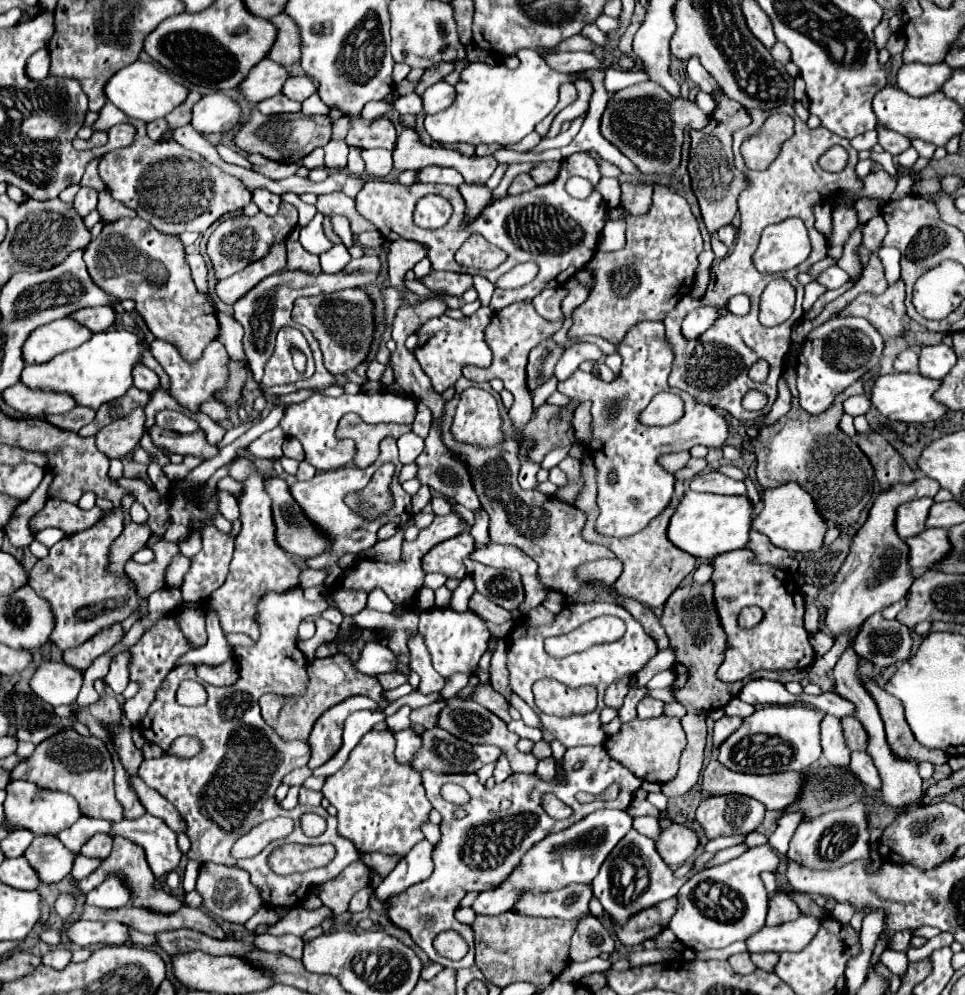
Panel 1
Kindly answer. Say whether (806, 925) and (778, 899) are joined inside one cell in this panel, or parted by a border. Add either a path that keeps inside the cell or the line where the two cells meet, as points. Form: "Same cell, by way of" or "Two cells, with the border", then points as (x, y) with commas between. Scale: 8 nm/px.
Two cells, with the border (766, 925), (770, 927), (780, 926), (781, 924), (785, 924), (785, 922), (792, 922), (793, 920), (797, 920), (797, 918), (800, 918), (803, 914)

